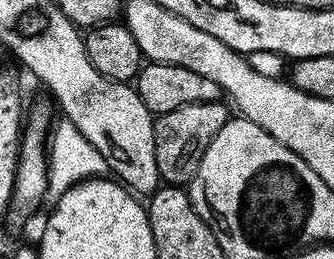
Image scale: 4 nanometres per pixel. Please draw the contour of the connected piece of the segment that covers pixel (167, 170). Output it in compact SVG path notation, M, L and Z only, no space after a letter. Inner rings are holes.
M223 101L186 104L155 119L154 160L158 160L158 172L165 183L173 186L191 183L198 164L202 164L202 156L206 156L206 148L210 148L210 140L228 123L230 111L224 105Z

